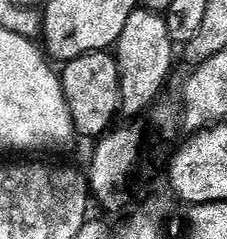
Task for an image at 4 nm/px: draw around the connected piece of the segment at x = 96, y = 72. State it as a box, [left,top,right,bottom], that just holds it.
[62,52,120,139]

